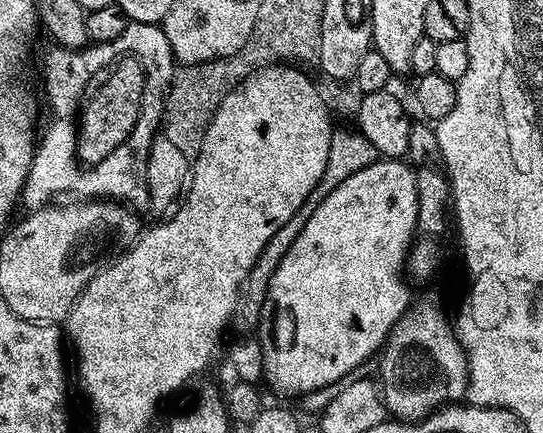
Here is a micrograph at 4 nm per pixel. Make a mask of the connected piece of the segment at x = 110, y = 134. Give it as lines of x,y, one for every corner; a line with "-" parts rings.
122,50
114,58
108,58
102,78
98,78
98,70
86,78
84,90
80,92
82,98
76,102
70,116
66,116
66,124
72,124
74,134
72,160
82,176
92,176
94,168
98,166
98,158
102,158
106,152
128,144
128,132
134,132
134,126
140,124
144,108
142,92
146,92
146,86
142,86
142,80
146,78
146,70
148,68
142,60
142,54

